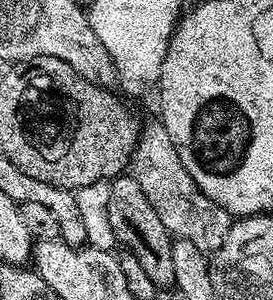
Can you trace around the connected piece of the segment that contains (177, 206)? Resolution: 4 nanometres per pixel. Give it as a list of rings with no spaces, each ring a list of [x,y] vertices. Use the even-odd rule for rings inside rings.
[[[162,121],[142,123],[141,137],[131,157],[129,174],[137,180],[137,184],[141,184],[141,192],[145,192],[149,204],[153,204],[157,216],[161,216],[161,224],[165,224],[170,234],[189,240],[189,244],[195,244],[204,252],[221,248],[231,230],[233,215],[197,188],[187,166],[181,164],[181,156],[177,156],[177,148],[173,148],[173,140],[169,140],[169,132],[165,132]]]

